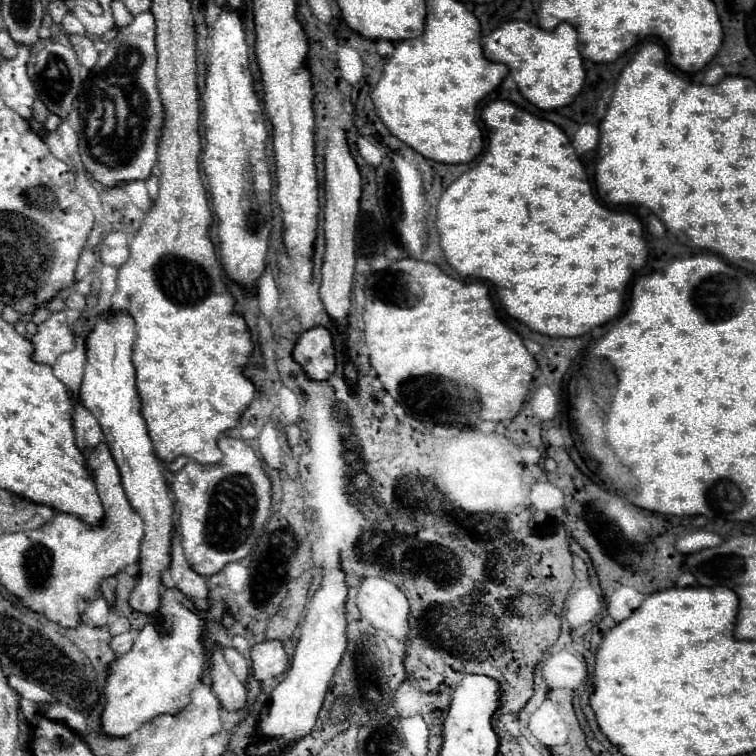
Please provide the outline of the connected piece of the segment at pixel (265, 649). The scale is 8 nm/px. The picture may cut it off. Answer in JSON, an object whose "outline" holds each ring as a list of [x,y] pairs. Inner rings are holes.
{"outline":[[[262,641],[254,645],[250,659],[252,659],[252,669],[254,669],[254,679],[260,683],[282,675],[288,665],[288,657],[280,641]]]}

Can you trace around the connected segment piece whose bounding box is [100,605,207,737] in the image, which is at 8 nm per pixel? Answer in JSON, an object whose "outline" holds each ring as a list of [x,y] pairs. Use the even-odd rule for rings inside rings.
{"outline":[[[180,605],[174,609],[172,617],[172,635],[160,635],[154,625],[146,625],[138,633],[132,649],[106,665],[106,705],[100,713],[100,729],[104,735],[128,737],[146,721],[152,721],[164,713],[180,713],[190,703],[190,691],[196,683],[201,683],[207,658],[205,649],[198,643],[202,619]]]}

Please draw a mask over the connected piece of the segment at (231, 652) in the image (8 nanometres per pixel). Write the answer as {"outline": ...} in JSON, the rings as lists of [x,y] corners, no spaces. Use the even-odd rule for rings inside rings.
{"outline":[[[224,647],[224,659],[230,665],[230,669],[234,671],[234,675],[244,681],[248,675],[248,661],[234,649],[234,647]]]}

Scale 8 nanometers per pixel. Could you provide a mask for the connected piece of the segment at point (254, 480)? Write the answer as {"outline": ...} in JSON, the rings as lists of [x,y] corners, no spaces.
{"outline":[[[222,435],[218,439],[222,461],[216,465],[200,465],[190,461],[180,469],[170,489],[178,509],[178,535],[184,557],[198,575],[216,575],[224,565],[244,559],[256,543],[270,509],[270,481],[262,471],[262,463],[242,439]]]}

